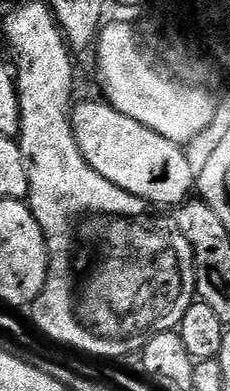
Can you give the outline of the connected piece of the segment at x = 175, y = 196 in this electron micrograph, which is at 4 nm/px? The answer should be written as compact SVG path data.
M104 101L79 103L71 111L73 140L79 145L79 153L83 153L87 165L91 165L91 169L95 169L95 173L99 173L99 177L107 177L107 181L111 181L111 185L115 185L135 197L146 199L148 203L161 209L176 208L190 198L195 187L195 167L189 164L188 157L181 152L184 150L178 144L167 141L167 137L147 129L139 121L126 115L120 115L114 107Z

